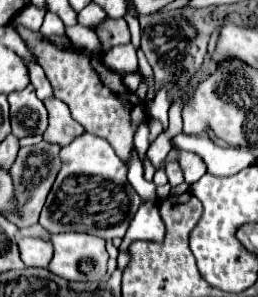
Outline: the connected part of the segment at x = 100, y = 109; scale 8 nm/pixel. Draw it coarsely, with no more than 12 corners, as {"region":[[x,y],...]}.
{"region":[[126,21],[94,27],[98,51],[64,51],[16,25],[36,63],[88,133],[130,163],[146,103],[102,61],[130,43]]}

